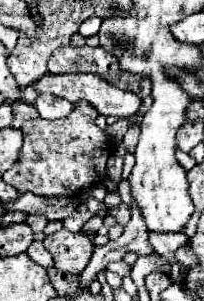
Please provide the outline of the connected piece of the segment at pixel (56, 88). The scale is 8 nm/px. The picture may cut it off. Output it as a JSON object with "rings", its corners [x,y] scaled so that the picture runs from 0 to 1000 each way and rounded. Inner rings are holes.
{"rings":[[[338,243],[338,249],[211,249],[191,269],[162,276],[181,309],[250,309],[279,322],[319,322],[348,342],[387,342],[387,336],[426,336],[446,342],[495,382],[564,382],[564,389],[642,389],[681,369],[691,355],[691,329],[662,309],[603,302],[583,289],[534,282],[515,262],[495,262],[485,249],[456,243]]]}

